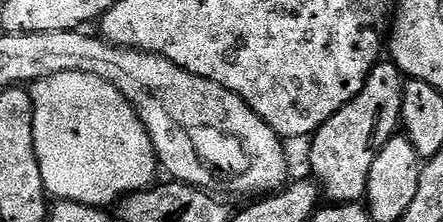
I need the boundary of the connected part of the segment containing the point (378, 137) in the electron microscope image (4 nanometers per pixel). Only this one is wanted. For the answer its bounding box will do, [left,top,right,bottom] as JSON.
[309,62,406,204]

